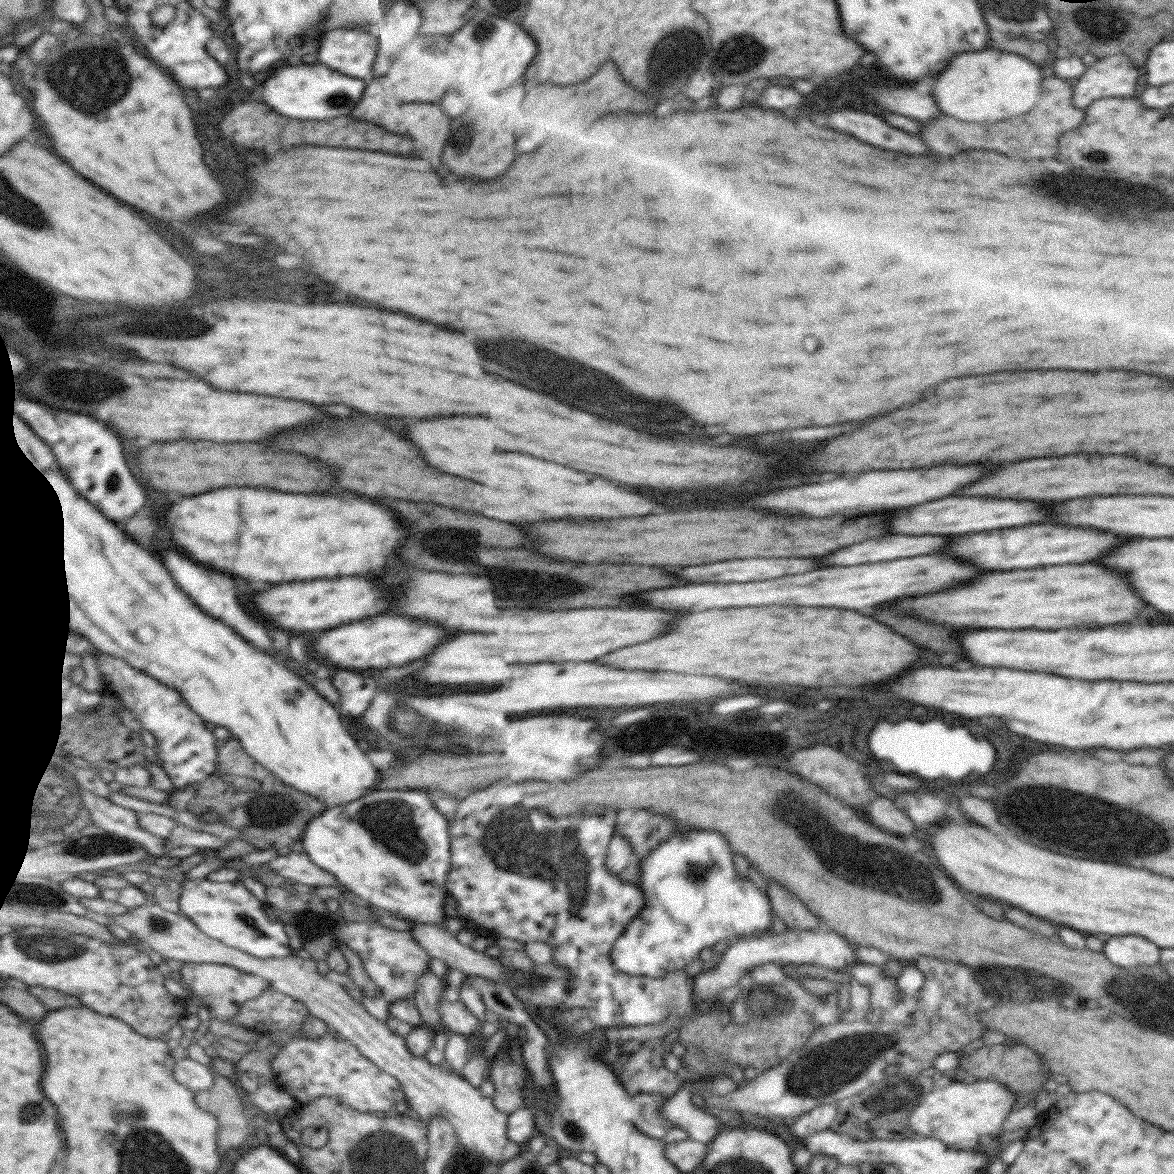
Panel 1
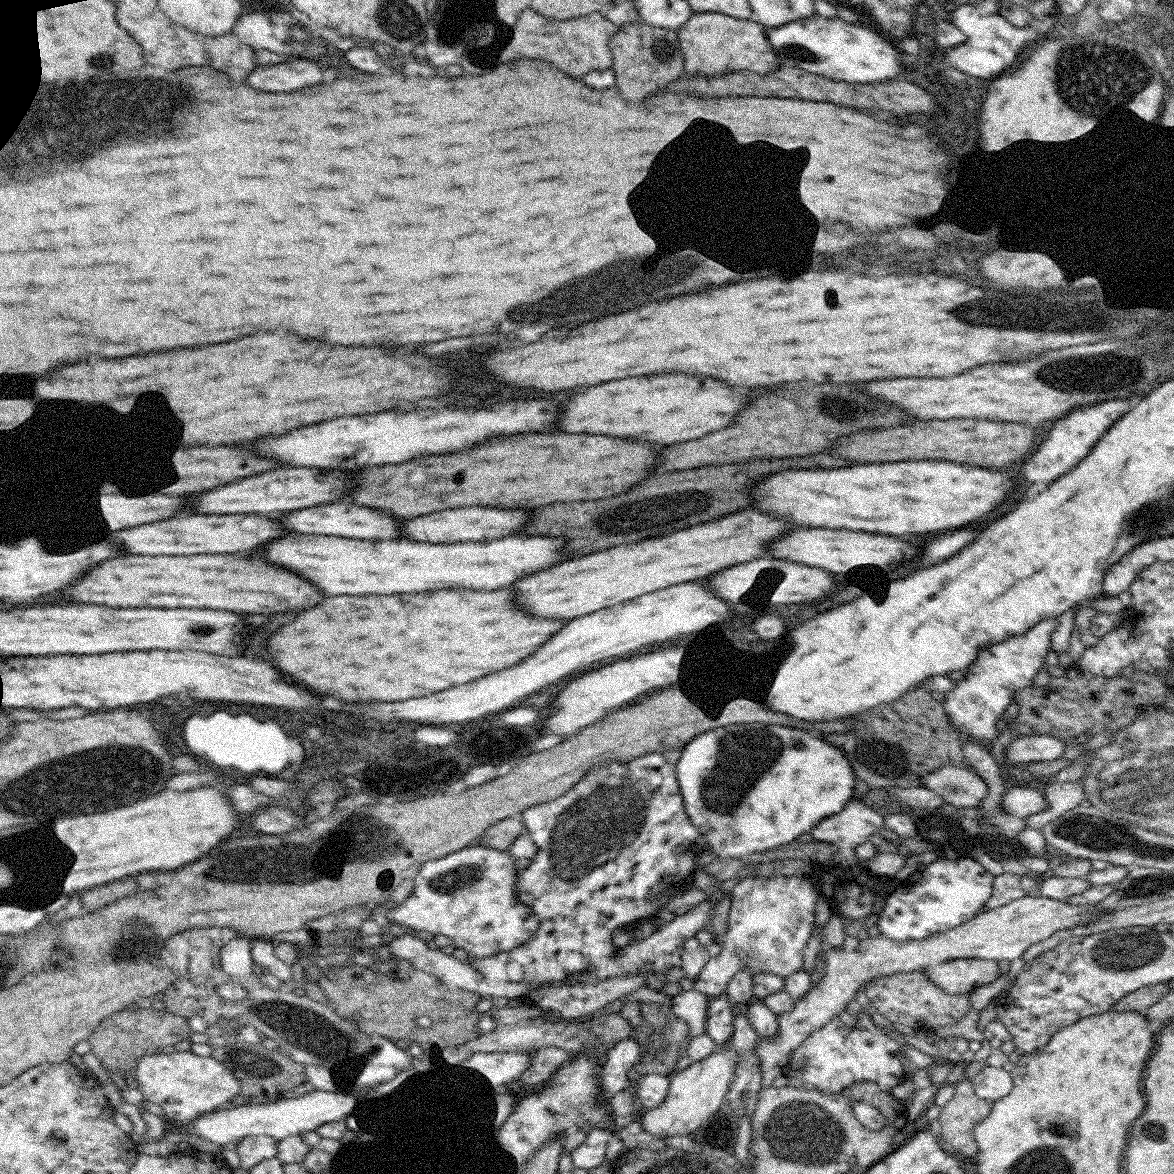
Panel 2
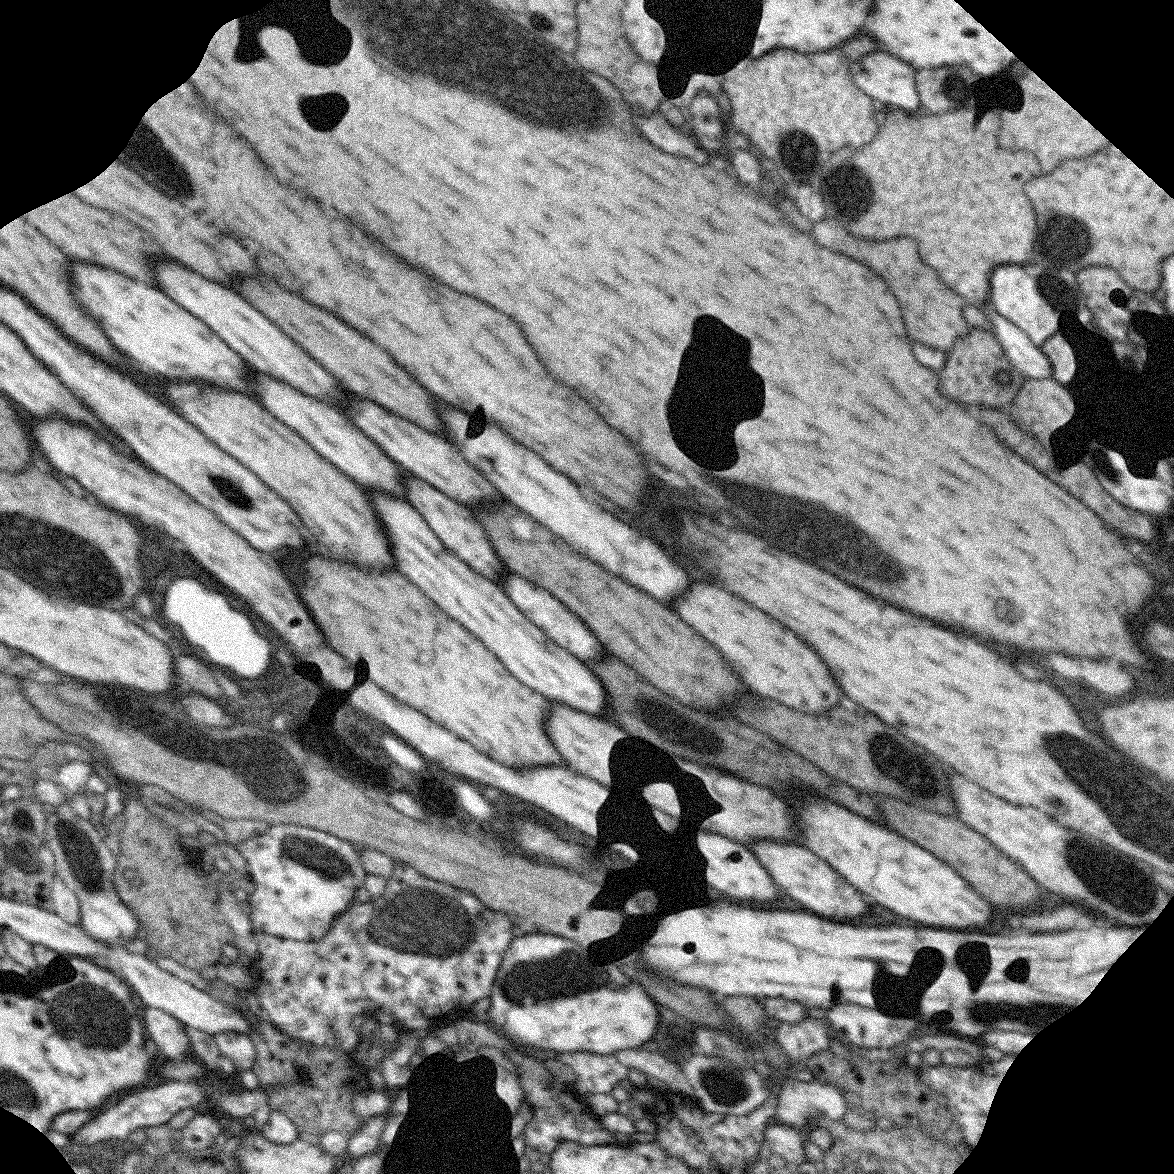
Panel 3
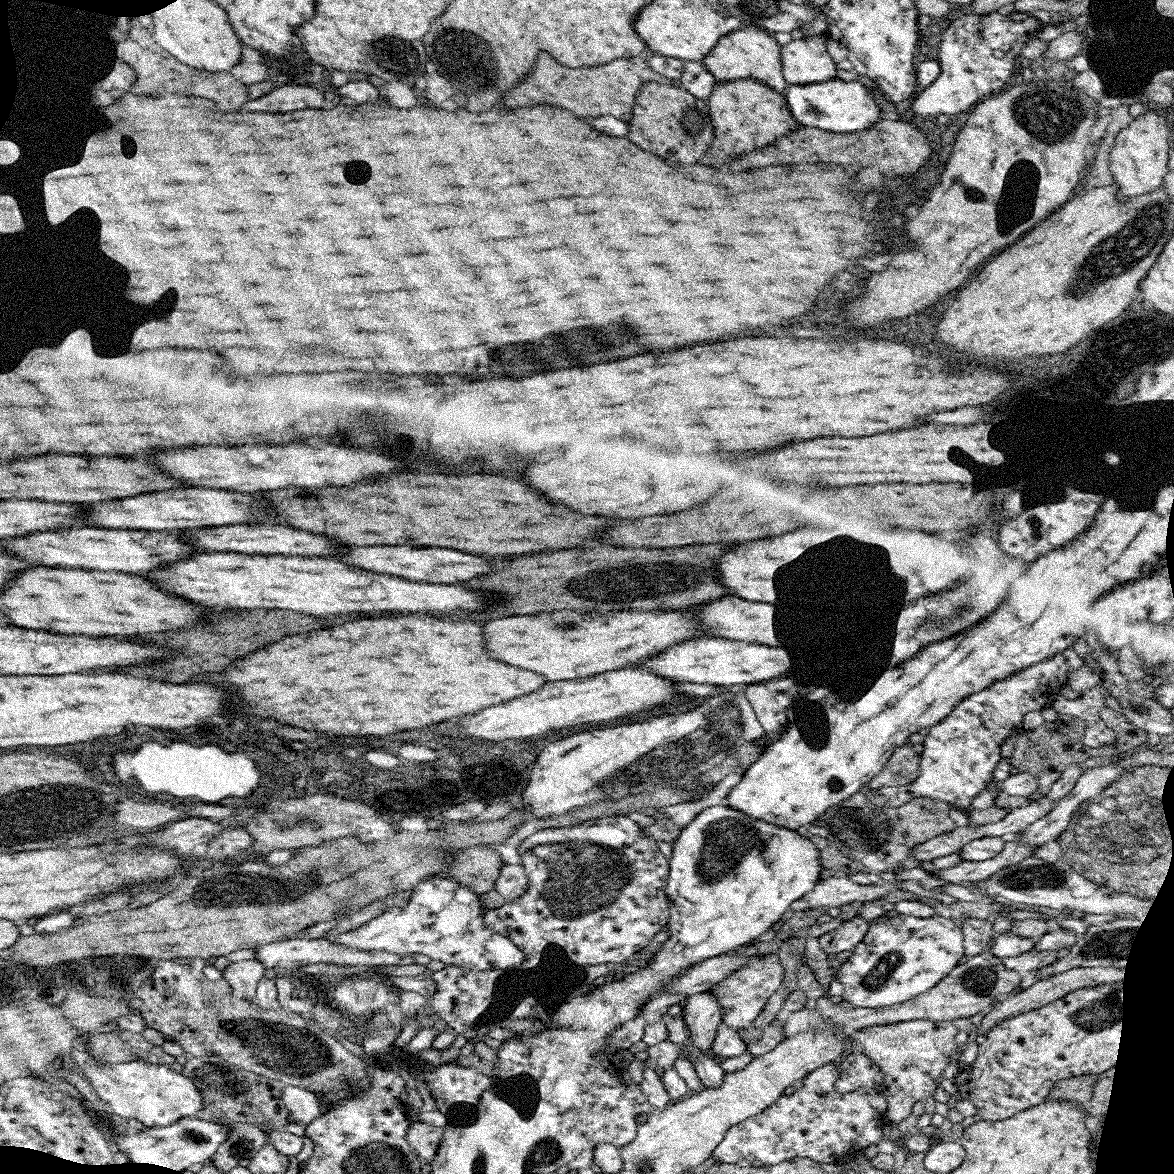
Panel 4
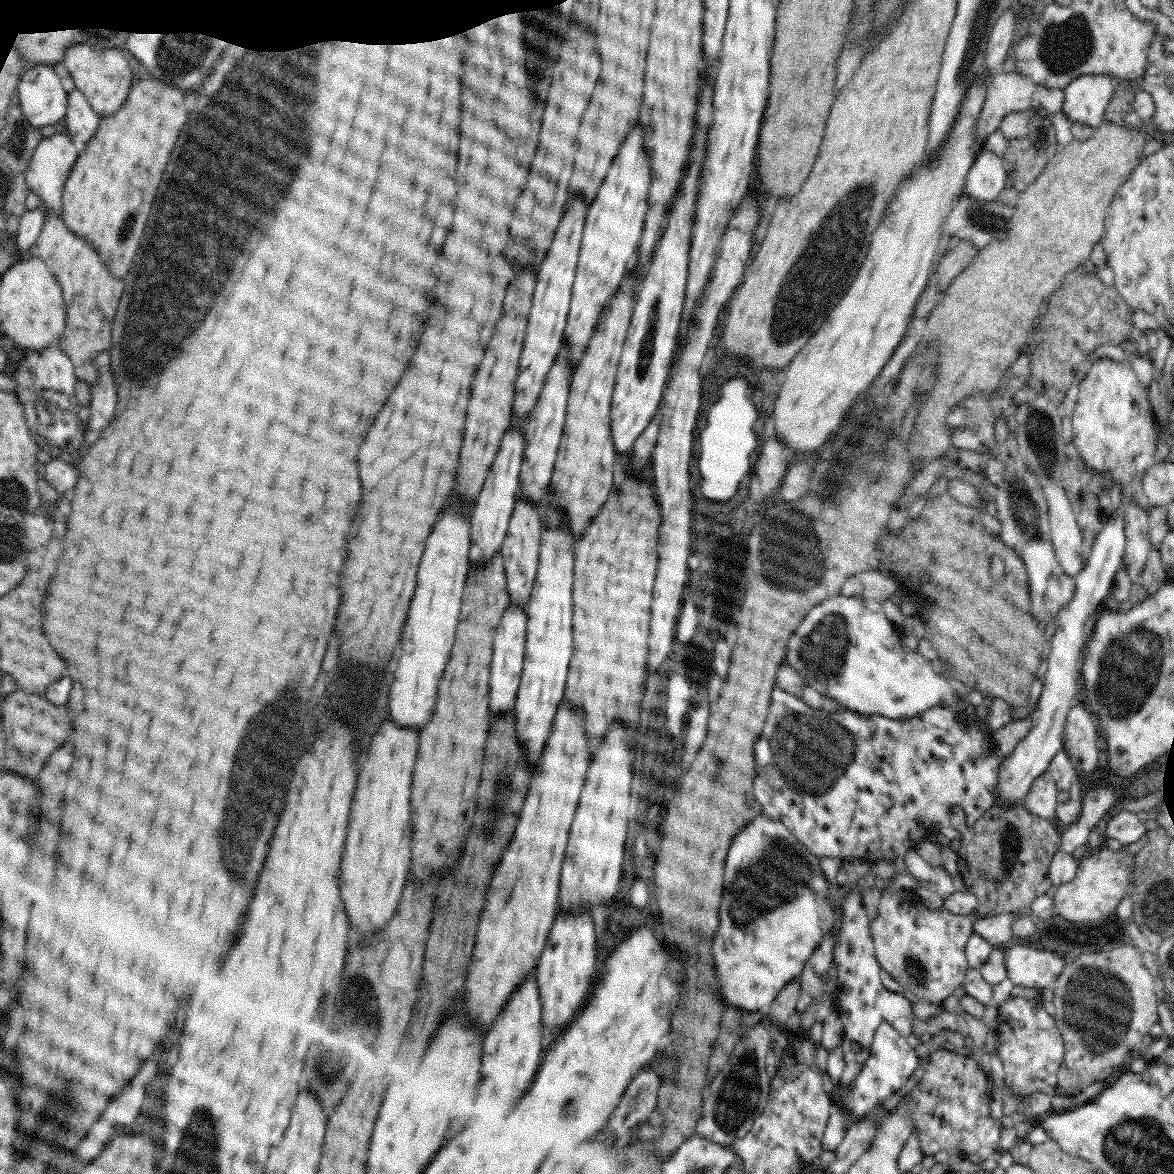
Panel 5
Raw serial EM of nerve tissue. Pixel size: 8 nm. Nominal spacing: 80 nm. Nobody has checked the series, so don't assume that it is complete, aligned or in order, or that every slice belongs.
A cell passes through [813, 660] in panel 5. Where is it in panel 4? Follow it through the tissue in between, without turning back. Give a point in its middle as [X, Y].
[443, 921]

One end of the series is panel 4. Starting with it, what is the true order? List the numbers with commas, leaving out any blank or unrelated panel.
4, 1, 2, 3, 5

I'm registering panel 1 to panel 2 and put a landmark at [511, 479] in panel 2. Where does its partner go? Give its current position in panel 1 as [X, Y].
[673, 545]

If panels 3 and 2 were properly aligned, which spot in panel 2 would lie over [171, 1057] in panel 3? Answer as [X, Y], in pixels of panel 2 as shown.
[517, 1119]

